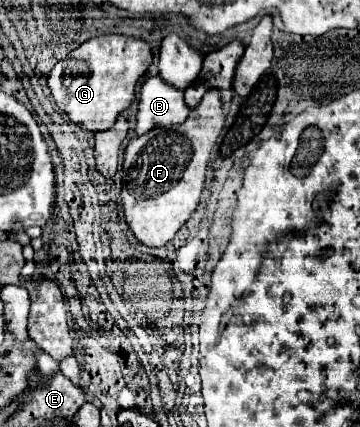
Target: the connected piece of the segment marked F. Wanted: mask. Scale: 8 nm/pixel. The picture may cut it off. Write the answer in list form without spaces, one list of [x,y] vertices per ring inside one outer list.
[[[213,89],[203,95],[201,103],[195,109],[191,109],[191,113],[183,125],[151,129],[151,131],[147,131],[147,135],[131,139],[131,143],[125,149],[125,157],[123,157],[121,201],[123,201],[125,221],[131,229],[131,233],[137,237],[137,241],[141,241],[147,247],[163,247],[165,243],[169,243],[175,237],[179,227],[183,227],[185,221],[189,219],[189,215],[197,209],[199,197],[203,191],[203,183],[205,183],[207,159],[215,145],[215,139],[219,137],[219,133],[223,129],[223,123],[225,123],[223,103],[221,103],[219,91]]]

